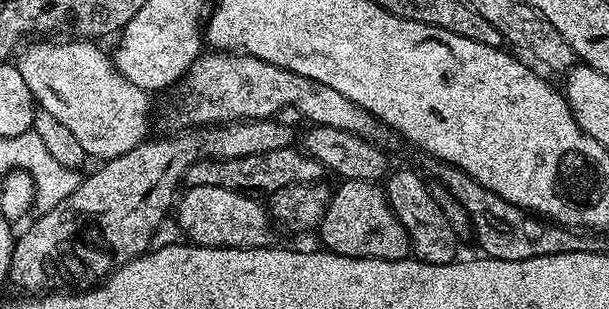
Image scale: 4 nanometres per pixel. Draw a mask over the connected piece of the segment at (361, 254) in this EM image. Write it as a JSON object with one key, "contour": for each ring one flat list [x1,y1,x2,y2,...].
{"contour":[[364,180,343,181,339,190,330,196,330,203,320,223,321,245,329,253,343,254,353,258,376,260,400,260,411,257,408,232,391,212,386,191,381,185]]}

